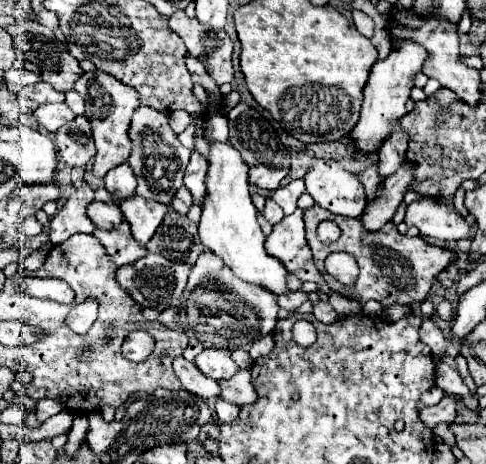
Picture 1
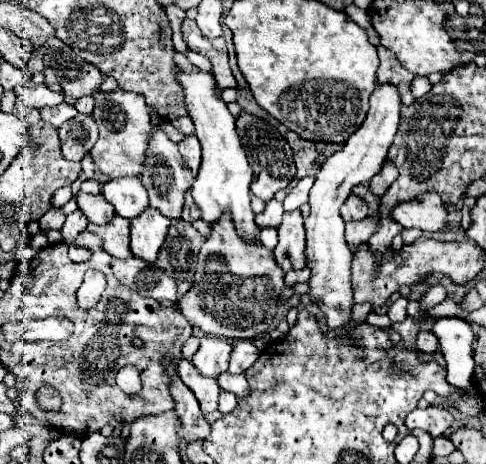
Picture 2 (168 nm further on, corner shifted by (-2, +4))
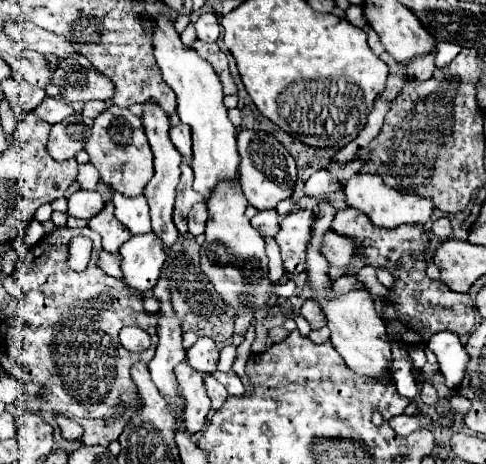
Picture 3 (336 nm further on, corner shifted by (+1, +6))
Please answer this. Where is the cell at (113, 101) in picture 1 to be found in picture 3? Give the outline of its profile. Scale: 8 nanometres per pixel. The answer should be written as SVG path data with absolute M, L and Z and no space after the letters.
M117 105L105 109L101 115L93 119L91 137L85 143L85 151L89 153L89 163L97 167L101 179L113 191L127 195L143 193L143 187L153 175L153 153L145 135L143 121L135 115L123 113L123 109Z

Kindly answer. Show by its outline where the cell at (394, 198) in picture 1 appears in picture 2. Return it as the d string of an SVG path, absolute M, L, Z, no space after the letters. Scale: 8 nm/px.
M366 217L362 221L346 223L346 235L344 235L344 239L346 239L350 251L356 253L356 247L360 243L366 243L376 229L378 229L378 217Z

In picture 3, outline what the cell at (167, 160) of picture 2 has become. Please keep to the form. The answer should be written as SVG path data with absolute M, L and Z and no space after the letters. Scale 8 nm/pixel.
M181 163L181 181L177 185L177 197L175 197L175 209L173 209L173 223L179 233L187 233L185 217L195 203L203 201L203 197L197 191L193 191L191 183L193 183L193 169L191 165Z

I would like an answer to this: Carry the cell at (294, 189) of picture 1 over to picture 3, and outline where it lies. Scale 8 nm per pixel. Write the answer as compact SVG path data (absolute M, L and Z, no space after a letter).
M323 169L317 171L317 173L313 173L309 177L309 183L305 183L305 187L303 187L303 191L305 191L307 197L317 197L321 193L333 193L337 189L339 189L339 185L333 185L329 181L329 175L323 173Z

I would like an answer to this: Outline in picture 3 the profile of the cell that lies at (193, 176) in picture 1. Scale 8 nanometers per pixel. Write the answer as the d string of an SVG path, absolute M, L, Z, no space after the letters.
M179 123L177 127L171 127L169 135L171 135L171 141L177 147L177 151L183 155L183 159L189 161L191 159L191 143L193 143L191 141L191 129L187 125Z

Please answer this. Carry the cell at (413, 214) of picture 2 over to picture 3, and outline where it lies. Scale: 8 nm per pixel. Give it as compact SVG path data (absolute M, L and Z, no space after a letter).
M371 173L357 175L357 177L353 177L353 181L347 181L345 183L345 201L349 203L349 207L355 207L355 209L363 211L371 219L373 225L387 227L387 229L393 229L393 227L403 225L403 223L423 225L433 215L433 201L431 199L417 197L417 195L403 195L397 189L387 187L381 181L379 175L371 175Z

